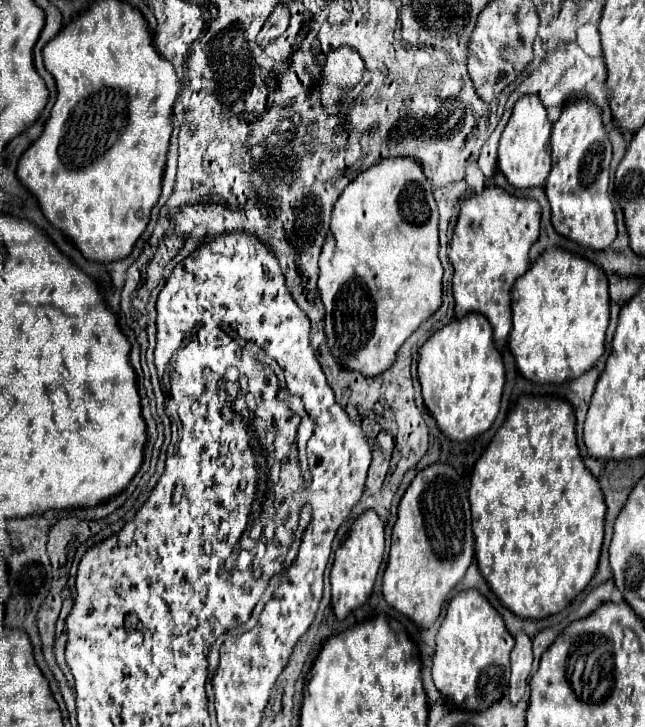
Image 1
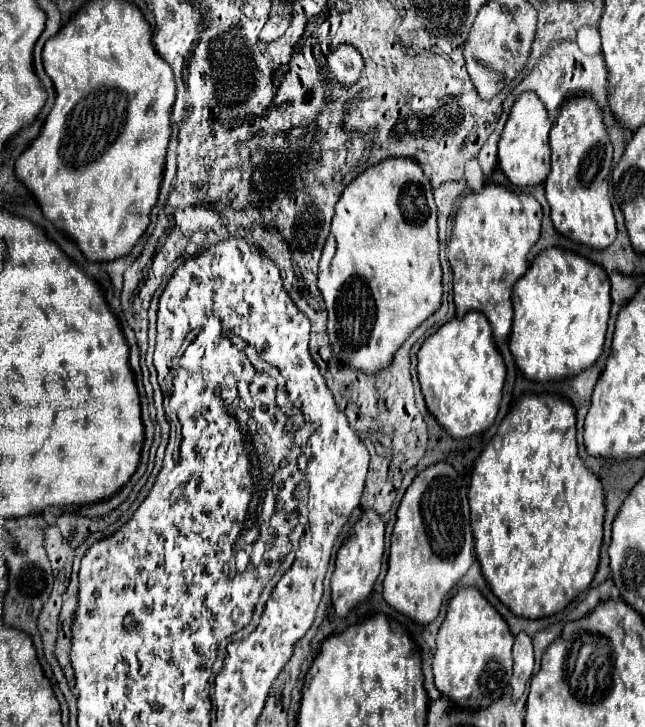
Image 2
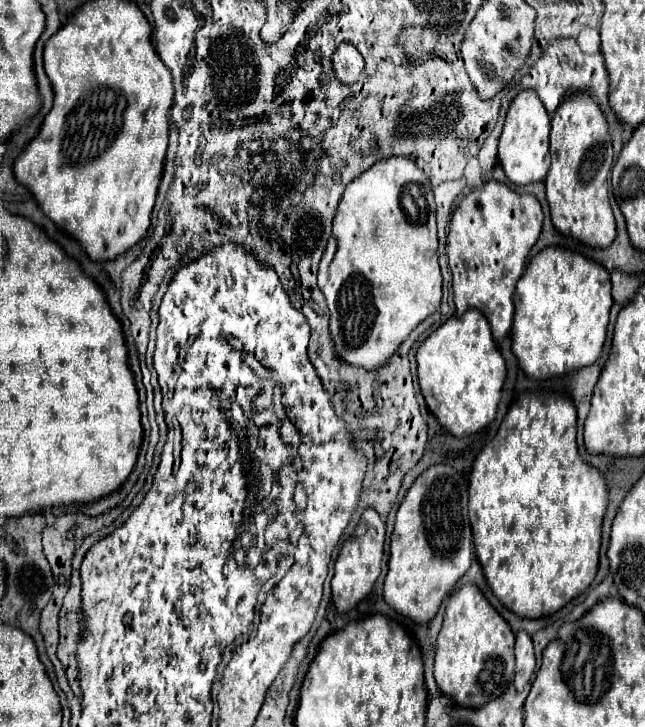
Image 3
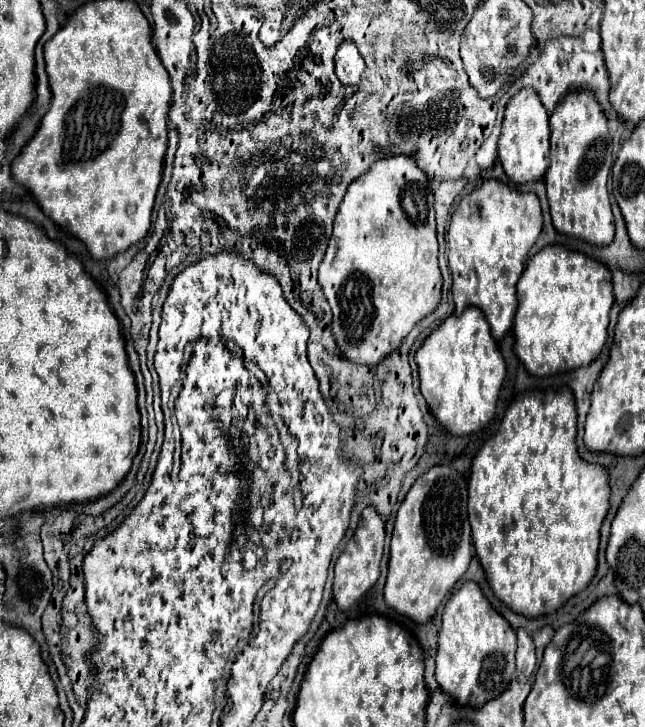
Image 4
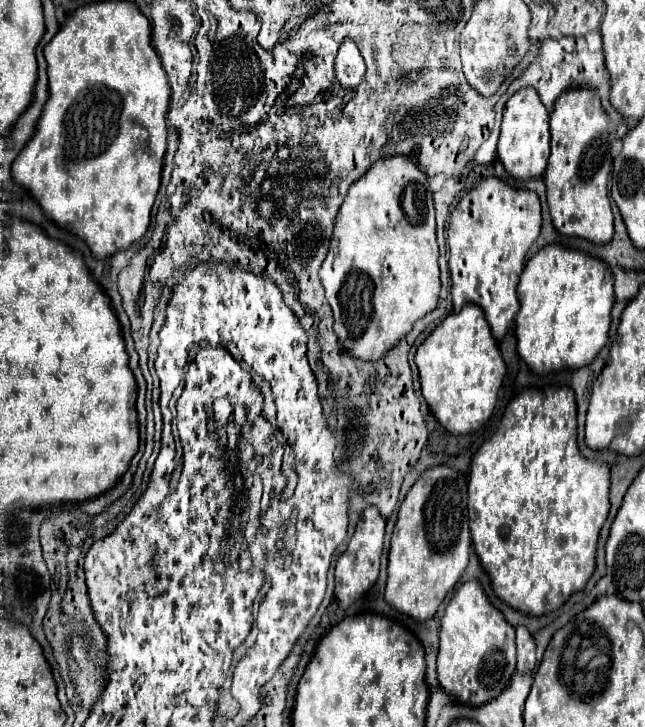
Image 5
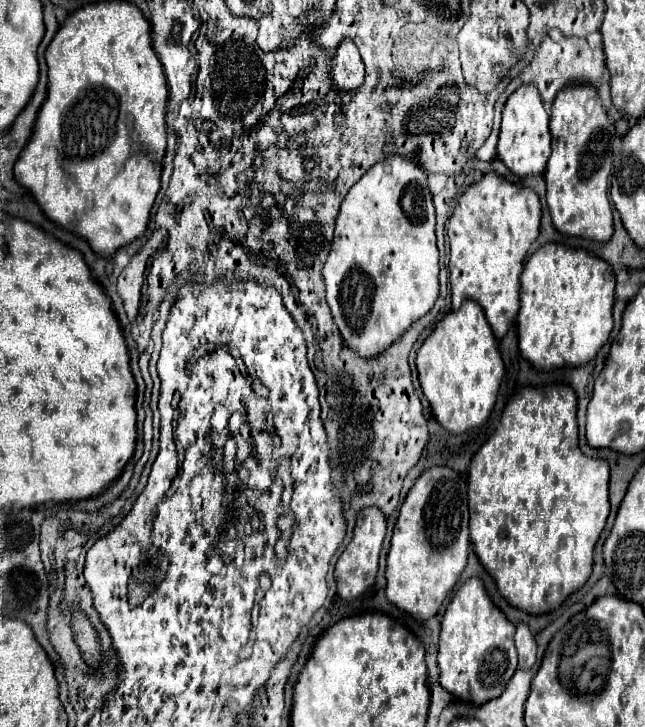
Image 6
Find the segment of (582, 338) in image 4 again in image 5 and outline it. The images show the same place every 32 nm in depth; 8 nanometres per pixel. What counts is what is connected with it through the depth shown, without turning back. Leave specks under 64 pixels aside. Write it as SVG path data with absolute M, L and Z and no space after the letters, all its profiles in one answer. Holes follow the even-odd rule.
M548 244L538 250L528 262L518 284L520 310L516 314L516 338L518 354L536 374L546 374L560 370L560 362L568 368L580 368L590 364L602 346L608 342L608 332L612 324L612 304L614 304L614 280L608 272L608 264L592 258L584 252L564 248L560 244Z

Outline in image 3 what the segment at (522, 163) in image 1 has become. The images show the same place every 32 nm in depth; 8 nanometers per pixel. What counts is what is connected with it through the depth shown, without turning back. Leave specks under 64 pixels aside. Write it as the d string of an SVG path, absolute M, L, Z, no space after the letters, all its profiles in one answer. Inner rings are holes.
M520 92L504 120L504 130L498 142L498 160L500 166L504 168L506 176L510 178L512 184L530 184L530 182L542 182L548 168L550 168L550 116L546 108L540 104L540 98L536 92Z

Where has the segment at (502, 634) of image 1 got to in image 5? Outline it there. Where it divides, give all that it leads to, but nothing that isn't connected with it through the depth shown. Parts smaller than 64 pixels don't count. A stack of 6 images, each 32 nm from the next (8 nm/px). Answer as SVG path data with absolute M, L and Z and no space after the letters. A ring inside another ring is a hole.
M478 580L464 582L446 606L440 628L438 682L460 704L482 706L500 696L516 670L514 626L494 608Z

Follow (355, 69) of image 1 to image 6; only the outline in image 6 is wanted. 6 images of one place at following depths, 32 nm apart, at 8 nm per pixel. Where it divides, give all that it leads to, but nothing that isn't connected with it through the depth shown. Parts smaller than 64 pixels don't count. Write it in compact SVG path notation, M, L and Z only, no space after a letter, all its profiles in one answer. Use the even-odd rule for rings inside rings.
M342 40L330 62L332 86L340 92L354 90L364 82L364 64L352 40Z

